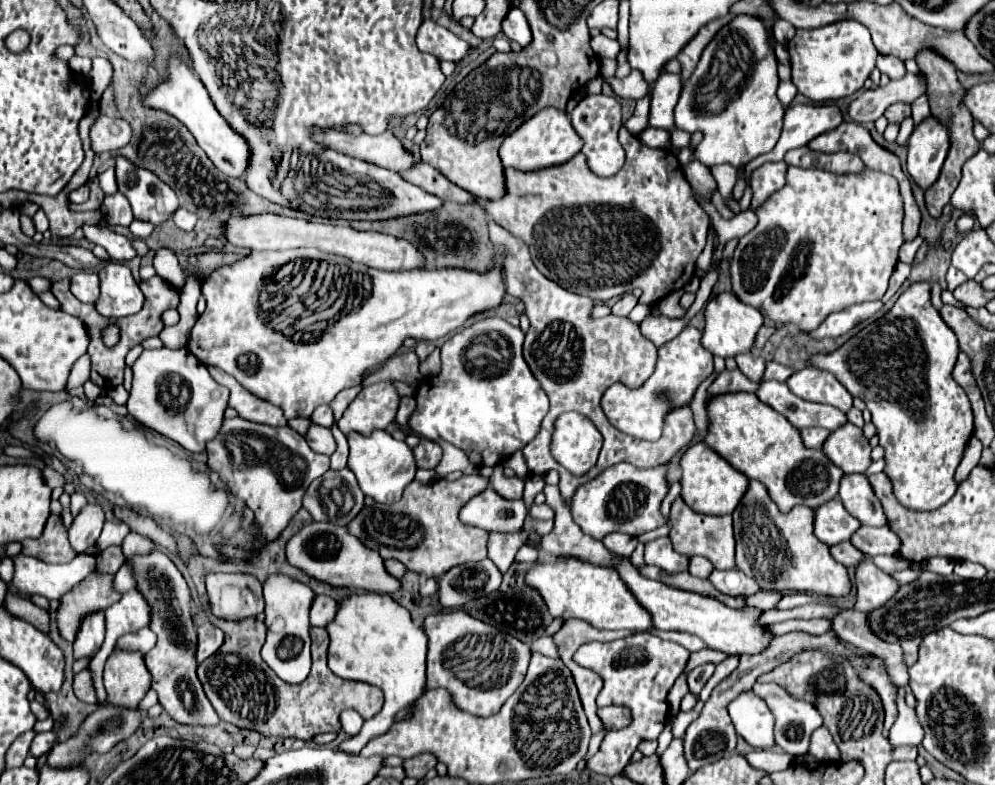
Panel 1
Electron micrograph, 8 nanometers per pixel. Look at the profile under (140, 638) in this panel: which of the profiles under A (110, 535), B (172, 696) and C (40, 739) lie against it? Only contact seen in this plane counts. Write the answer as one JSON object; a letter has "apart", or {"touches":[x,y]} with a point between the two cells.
{"A":"apart","B":{"touches":[156,639]},"C":"apart"}

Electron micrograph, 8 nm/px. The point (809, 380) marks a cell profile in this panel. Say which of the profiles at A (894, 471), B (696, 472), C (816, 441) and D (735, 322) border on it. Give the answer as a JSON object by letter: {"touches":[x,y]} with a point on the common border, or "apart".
{"A":{"touches":[834,378]},"B":"apart","C":"apart","D":"apart"}

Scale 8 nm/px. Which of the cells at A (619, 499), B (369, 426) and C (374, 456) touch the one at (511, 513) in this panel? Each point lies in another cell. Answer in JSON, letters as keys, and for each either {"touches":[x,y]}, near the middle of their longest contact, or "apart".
{"A":"apart","B":"apart","C":"apart"}

